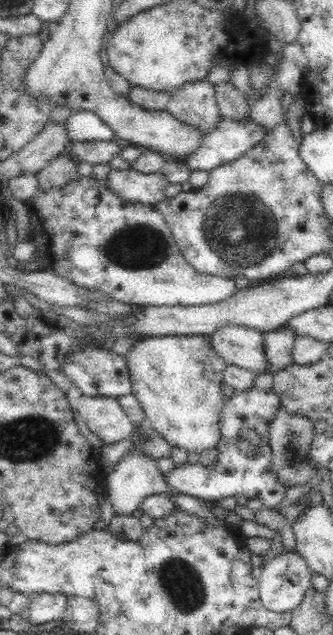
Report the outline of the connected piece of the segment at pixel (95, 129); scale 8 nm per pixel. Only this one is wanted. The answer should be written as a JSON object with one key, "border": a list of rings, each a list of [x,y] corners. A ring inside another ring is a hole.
{"border":[[[89,110],[72,111],[64,120],[68,140],[75,142],[112,141],[115,136],[112,128]]]}

